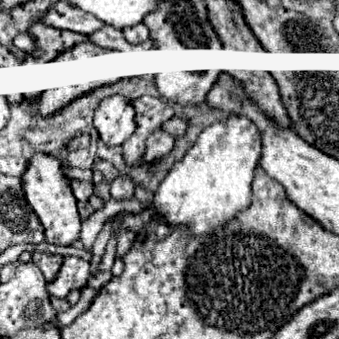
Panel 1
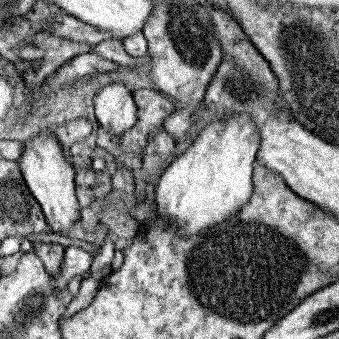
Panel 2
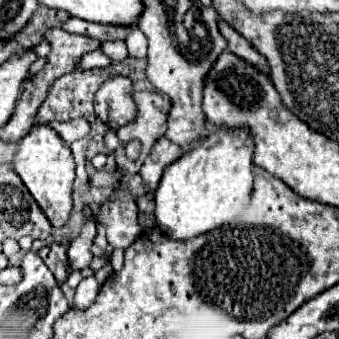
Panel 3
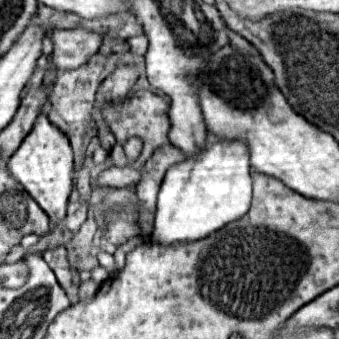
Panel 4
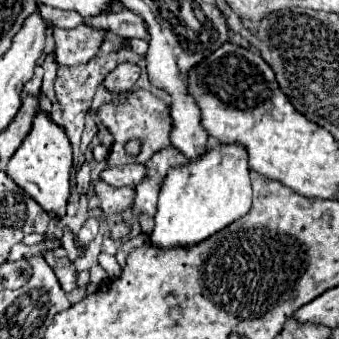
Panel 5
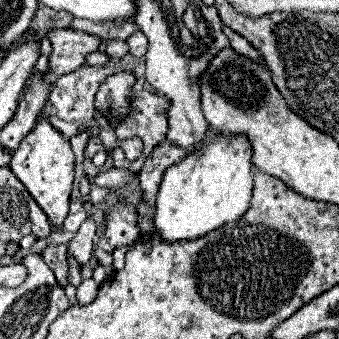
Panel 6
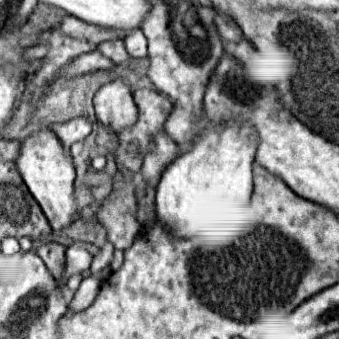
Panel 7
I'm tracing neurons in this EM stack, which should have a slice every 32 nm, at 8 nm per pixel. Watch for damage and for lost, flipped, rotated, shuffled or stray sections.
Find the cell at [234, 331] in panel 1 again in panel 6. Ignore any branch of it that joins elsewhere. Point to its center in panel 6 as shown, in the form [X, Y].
[157, 322]

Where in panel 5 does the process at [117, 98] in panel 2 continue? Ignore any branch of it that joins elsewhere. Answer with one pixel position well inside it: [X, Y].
[122, 79]

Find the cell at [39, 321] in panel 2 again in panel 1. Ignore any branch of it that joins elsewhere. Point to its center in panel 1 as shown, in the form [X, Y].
[22, 313]

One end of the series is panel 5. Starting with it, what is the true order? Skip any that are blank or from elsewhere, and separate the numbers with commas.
5, 4, 6, 3, 7, 2, 1

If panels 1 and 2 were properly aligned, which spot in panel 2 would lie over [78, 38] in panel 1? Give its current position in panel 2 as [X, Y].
[77, 49]

